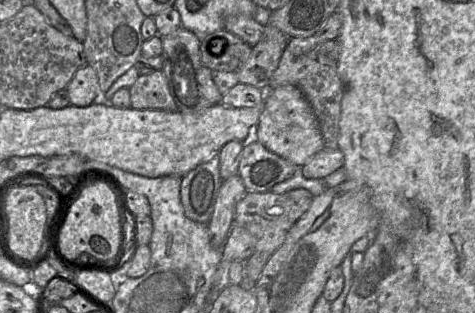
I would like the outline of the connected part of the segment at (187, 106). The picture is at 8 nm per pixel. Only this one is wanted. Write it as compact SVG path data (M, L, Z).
M181 26L175 32L161 36L161 41L162 71L166 77L171 96L178 111L194 113L212 106L213 104L205 97L197 81L197 71L202 66L199 49L200 36Z

